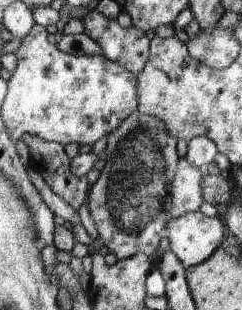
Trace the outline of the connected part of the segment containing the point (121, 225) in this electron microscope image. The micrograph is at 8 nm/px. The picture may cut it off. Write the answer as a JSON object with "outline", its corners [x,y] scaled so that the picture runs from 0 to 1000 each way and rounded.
{"outline":[[[570,355],[541,365],[483,416],[446,432],[421,510],[434,535],[393,594],[372,600],[364,648],[376,703],[430,800],[488,839],[566,816],[632,819],[698,716],[702,603],[719,590],[736,519],[736,445],[686,419],[686,397]]]}

